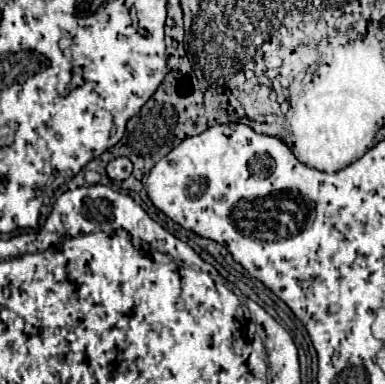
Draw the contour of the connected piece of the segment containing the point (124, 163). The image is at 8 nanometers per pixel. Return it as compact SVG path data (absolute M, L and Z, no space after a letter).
M116 158L116 160L112 160L112 162L106 166L106 170L108 170L108 176L110 176L112 180L122 182L122 180L126 180L126 178L132 174L132 162L130 162L128 158Z

